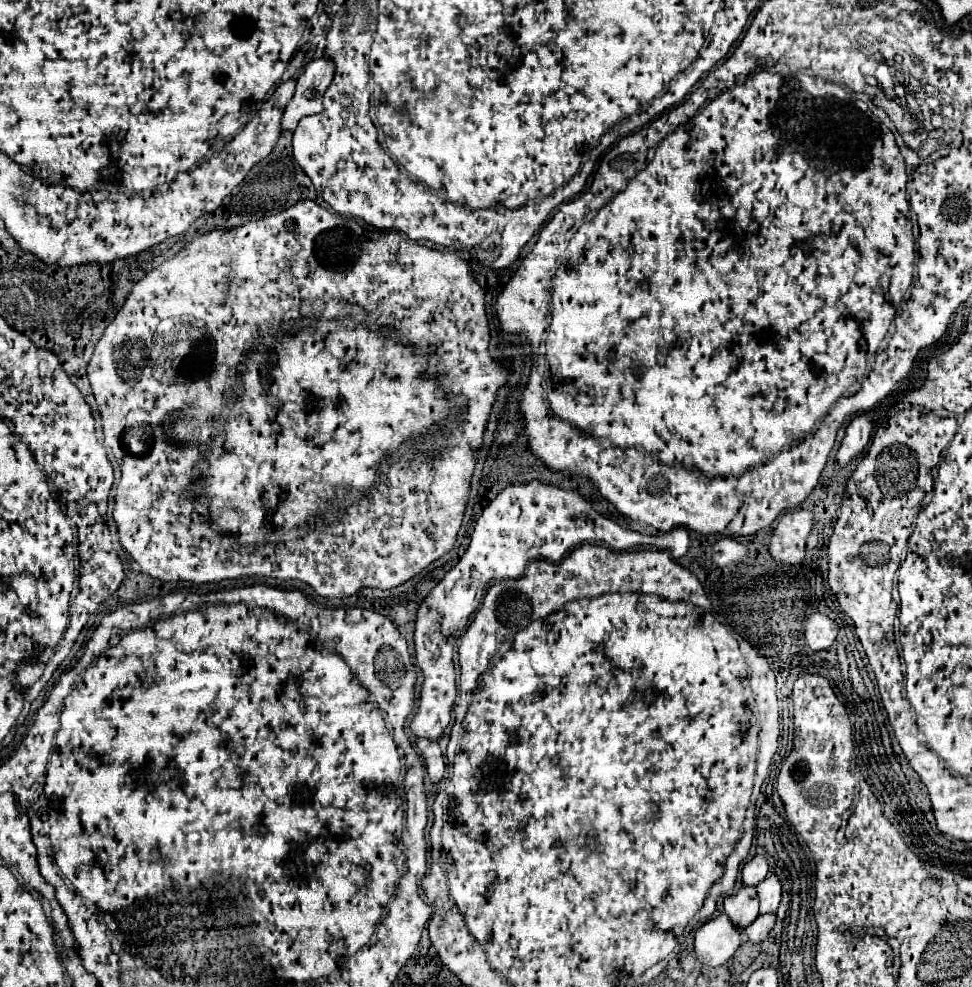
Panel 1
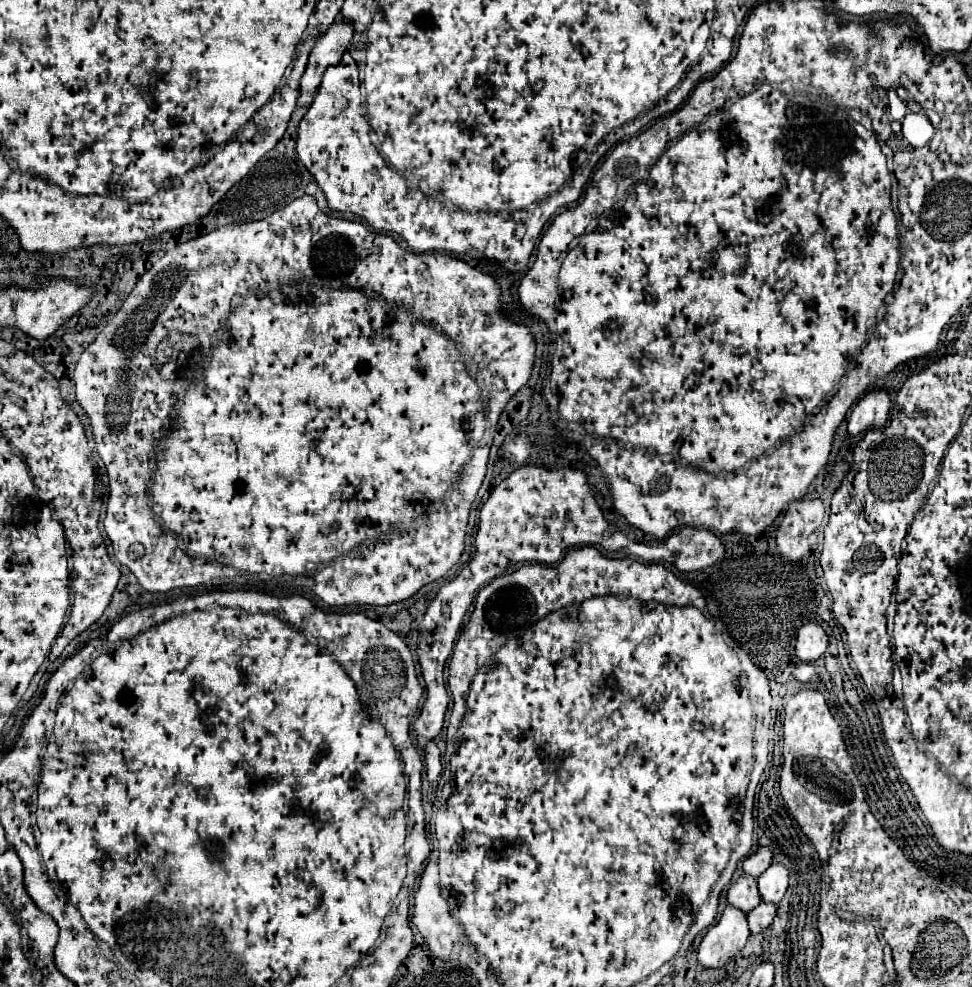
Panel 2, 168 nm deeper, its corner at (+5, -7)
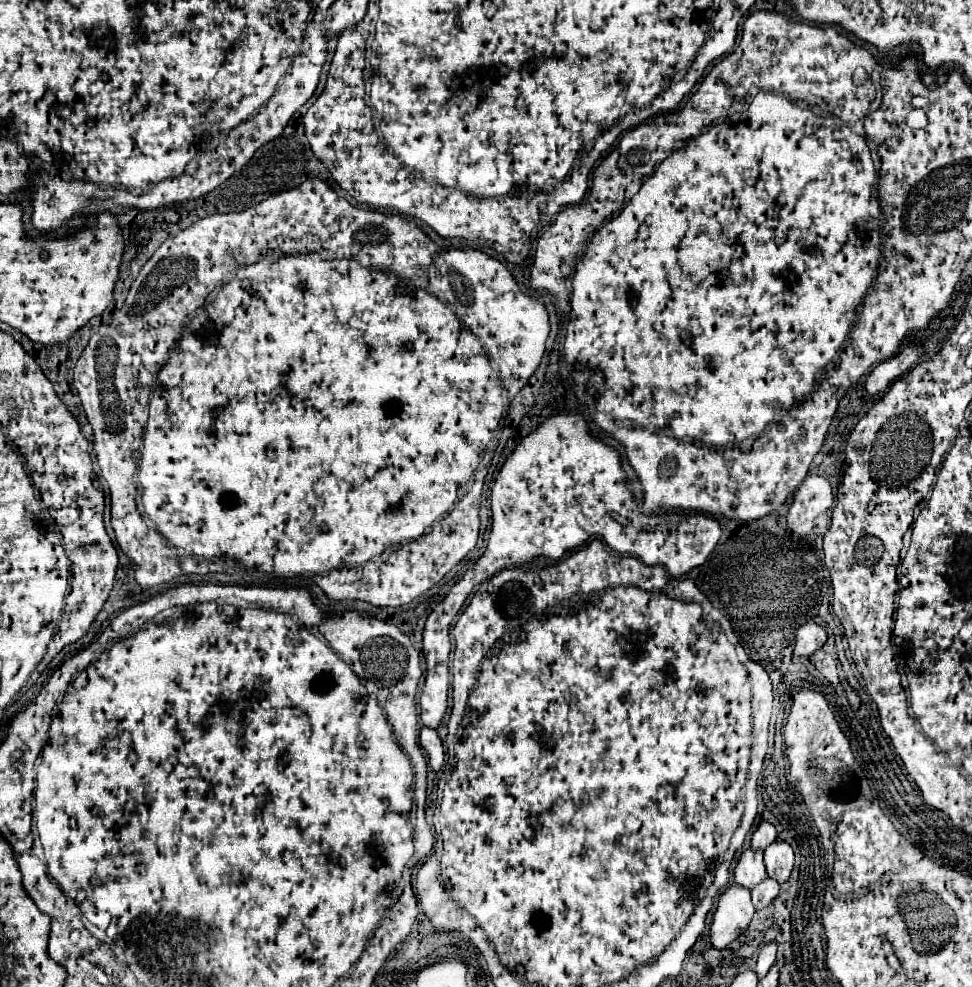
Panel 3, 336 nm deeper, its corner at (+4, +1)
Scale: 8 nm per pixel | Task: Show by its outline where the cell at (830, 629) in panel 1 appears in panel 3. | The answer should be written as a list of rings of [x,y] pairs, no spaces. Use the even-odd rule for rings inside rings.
[[[806,622],[796,632],[796,644],[794,644],[794,656],[810,656],[812,652],[820,650],[826,642],[826,632],[822,626],[814,622]]]

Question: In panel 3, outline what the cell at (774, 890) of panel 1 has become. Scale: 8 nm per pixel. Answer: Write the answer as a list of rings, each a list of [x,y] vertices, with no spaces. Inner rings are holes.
[[[772,842],[764,850],[764,864],[766,864],[768,878],[776,880],[778,884],[784,884],[792,874],[794,852],[786,842]]]

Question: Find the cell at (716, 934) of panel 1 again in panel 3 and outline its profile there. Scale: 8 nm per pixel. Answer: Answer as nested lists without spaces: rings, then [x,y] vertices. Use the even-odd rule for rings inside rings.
[[[730,886],[718,900],[710,924],[710,946],[716,950],[728,948],[744,930],[754,916],[754,906],[750,902],[750,890],[742,886]]]

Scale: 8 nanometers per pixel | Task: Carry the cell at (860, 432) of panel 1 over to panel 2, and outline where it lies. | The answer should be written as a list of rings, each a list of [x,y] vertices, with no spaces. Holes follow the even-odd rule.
[[[873,386],[853,408],[849,416],[849,434],[857,436],[865,428],[879,428],[887,422],[891,398],[885,388]]]

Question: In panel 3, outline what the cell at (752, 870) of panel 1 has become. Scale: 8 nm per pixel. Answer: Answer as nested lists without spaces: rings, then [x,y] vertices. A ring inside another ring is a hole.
[[[760,822],[760,826],[756,828],[756,832],[752,834],[750,848],[754,848],[754,850],[766,850],[774,840],[776,840],[776,828],[770,822]]]

